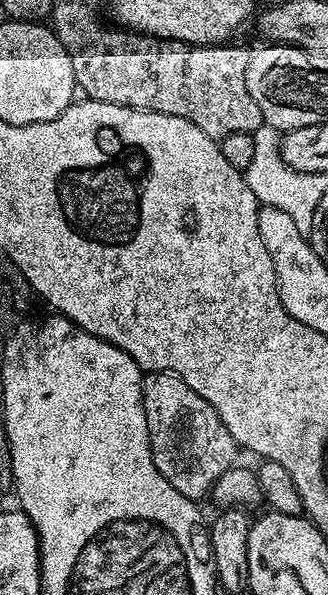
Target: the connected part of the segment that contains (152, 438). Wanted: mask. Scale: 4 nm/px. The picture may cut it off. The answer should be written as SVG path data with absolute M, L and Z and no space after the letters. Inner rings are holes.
M149 372L143 377L144 409L148 441L158 466L158 474L174 486L186 498L200 502L211 493L214 482L237 463L238 445L230 436L230 430L222 426L222 418L175 372Z

